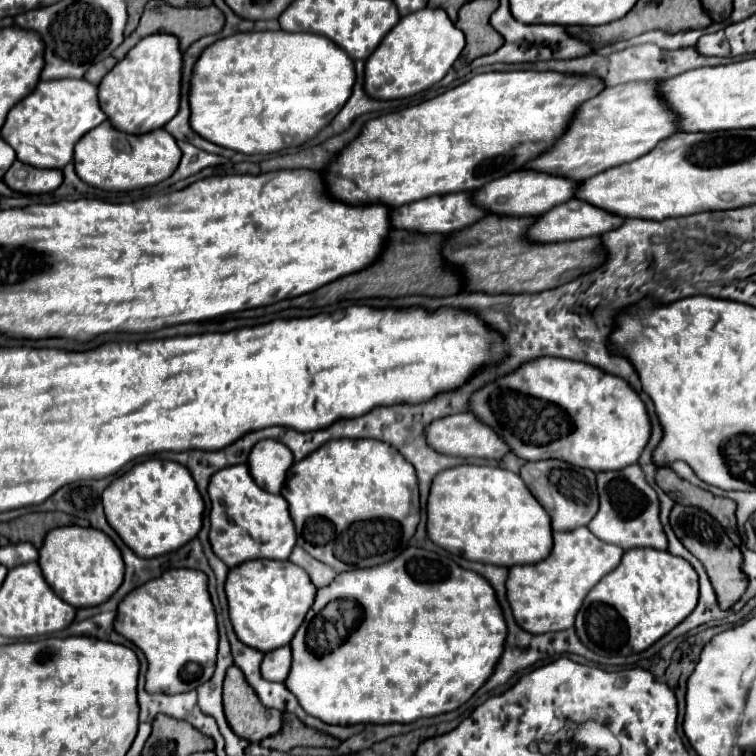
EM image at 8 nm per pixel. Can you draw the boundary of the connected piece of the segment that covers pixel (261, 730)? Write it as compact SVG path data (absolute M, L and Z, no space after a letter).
M238 666L226 670L224 708L234 734L248 742L260 742L266 736L278 734L282 728L282 712L270 710L258 700Z

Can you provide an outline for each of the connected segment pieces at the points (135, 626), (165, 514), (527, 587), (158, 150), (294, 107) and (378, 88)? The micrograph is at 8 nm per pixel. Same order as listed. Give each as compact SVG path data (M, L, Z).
M166 570L160 578L128 592L118 604L114 630L146 654L146 692L150 694L190 692L214 674L218 628L214 606L206 588L206 574L200 570Z
M152 458L152 460L136 464L132 470L128 470L122 476L118 476L104 490L102 504L104 504L104 512L106 512L108 524L118 532L122 542L130 550L134 550L134 554L138 554L142 558L154 558L154 556L178 550L188 540L192 540L200 532L200 526L202 526L204 500L202 500L196 484L194 484L194 478L190 476L190 472L186 468L182 468L182 464L172 462L172 460Z
M576 528L570 532L554 532L554 544L548 558L536 564L512 566L506 590L508 602L516 624L530 634L558 632L574 626L574 616L582 606L588 590L598 584L608 572L612 572L624 554L620 546L606 544L596 538L588 528Z
M102 122L98 128L90 130L74 148L73 163L78 176L96 188L128 192L134 188L154 186L174 174L180 160L180 148L176 140L164 130L134 136L116 130L110 122Z
M238 32L216 40L194 64L190 80L190 126L222 148L244 154L270 154L314 138L342 110L354 84L354 62L332 40L310 32Z
M422 8L418 12L412 12L404 18L400 18L400 22L384 36L382 44L366 60L364 90L368 96L378 98L378 100L406 98L416 92L422 92L446 76L446 72L454 64L454 60L460 56L462 48L464 48L464 34L450 22L448 14L442 8Z

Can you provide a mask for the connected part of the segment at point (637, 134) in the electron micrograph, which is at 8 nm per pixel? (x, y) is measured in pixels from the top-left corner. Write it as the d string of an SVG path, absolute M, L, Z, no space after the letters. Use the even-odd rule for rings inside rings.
M656 80L630 82L614 88L604 88L598 96L594 96L594 100L586 100L586 104L582 104L582 108L576 112L576 118L570 122L570 128L562 134L562 140L554 144L554 150L546 150L542 156L530 160L530 164L524 164L522 170L538 168L538 172L558 172L558 176L570 176L576 182L584 182L598 172L632 162L634 158L648 154L660 140L666 140L668 136L678 132L676 114L666 108L666 104L656 96L654 88L656 88Z

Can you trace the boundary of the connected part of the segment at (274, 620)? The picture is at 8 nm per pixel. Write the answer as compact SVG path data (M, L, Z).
M248 560L234 566L226 576L224 590L228 594L230 622L238 640L260 652L290 644L316 596L316 588L306 572L288 560Z

